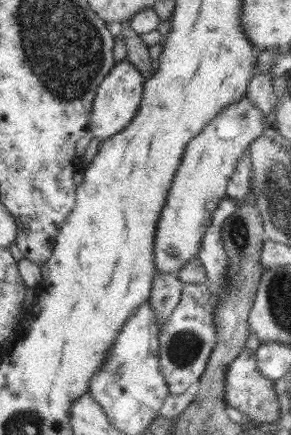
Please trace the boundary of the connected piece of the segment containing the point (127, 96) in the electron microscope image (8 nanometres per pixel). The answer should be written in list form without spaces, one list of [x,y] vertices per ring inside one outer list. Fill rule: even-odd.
[[[127,57],[120,62],[115,62],[114,68],[103,78],[95,94],[88,135],[102,141],[108,136],[114,136],[116,132],[122,132],[132,122],[140,106],[144,83],[145,78]]]

